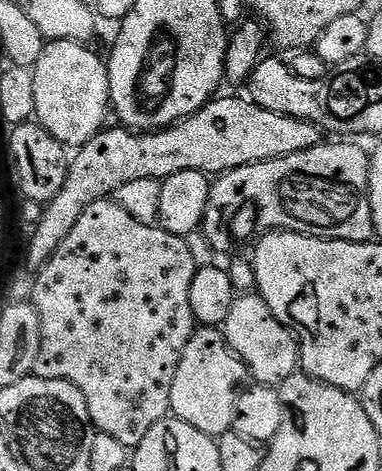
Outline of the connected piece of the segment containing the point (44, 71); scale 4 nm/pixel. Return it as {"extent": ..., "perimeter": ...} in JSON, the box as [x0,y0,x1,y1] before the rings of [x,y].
{"extent":[32,41,112,148],"perimeter":[[[47,41],[40,60],[32,67],[36,84],[36,121],[67,148],[83,146],[96,137],[107,125],[106,113],[109,115],[112,110],[110,71],[103,55],[101,58],[90,49],[94,48],[80,42]]]}

